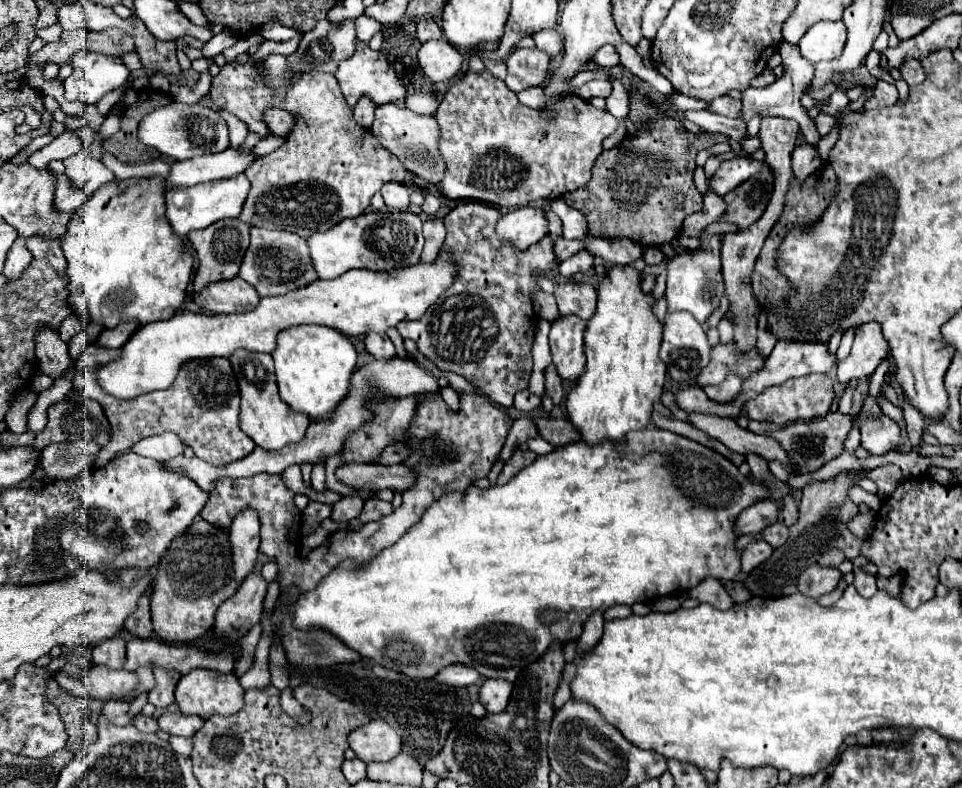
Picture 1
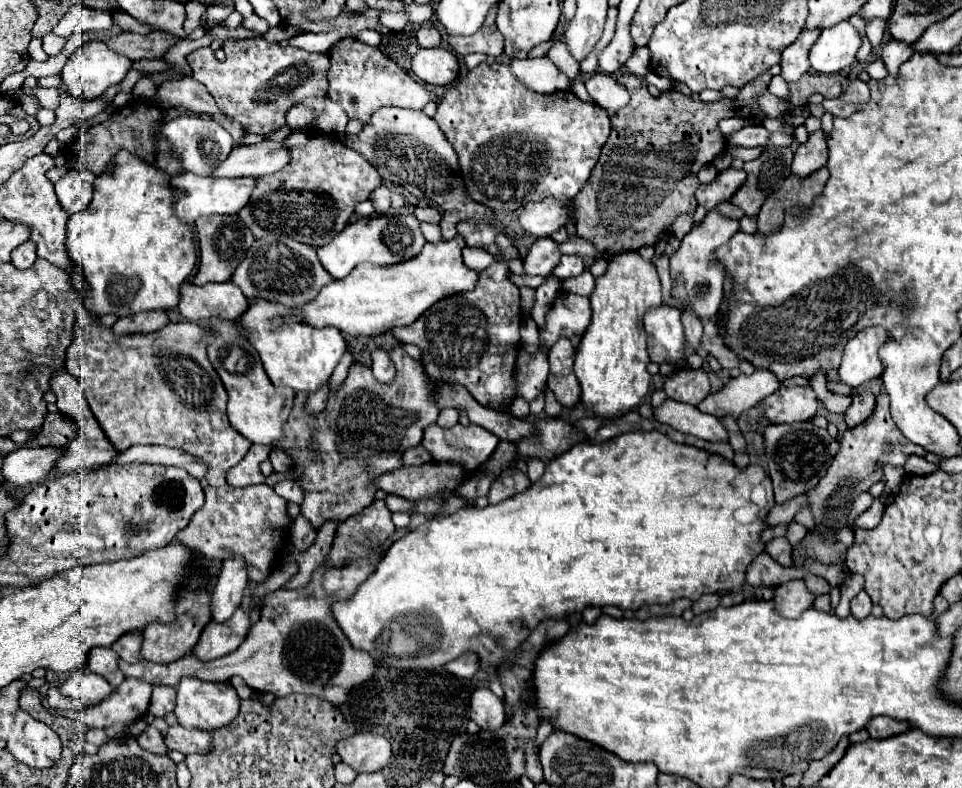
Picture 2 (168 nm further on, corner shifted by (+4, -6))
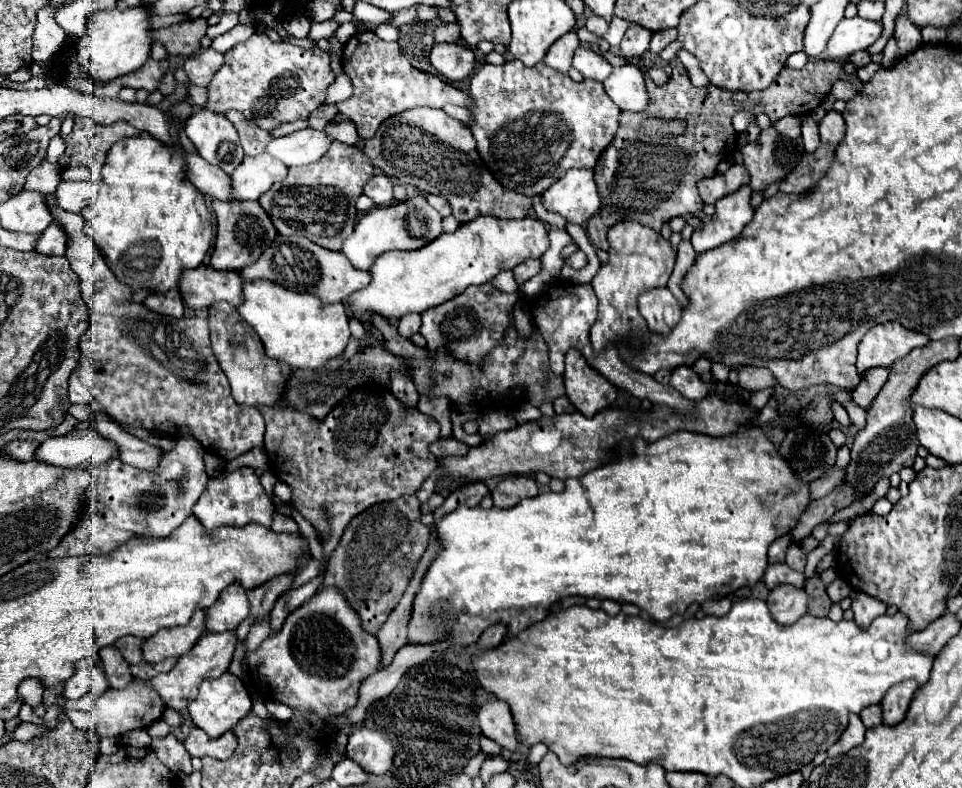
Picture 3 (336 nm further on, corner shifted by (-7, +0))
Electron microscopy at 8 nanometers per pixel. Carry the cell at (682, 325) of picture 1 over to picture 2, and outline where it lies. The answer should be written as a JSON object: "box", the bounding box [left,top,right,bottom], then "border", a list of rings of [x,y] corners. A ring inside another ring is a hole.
{"box":[643,306,685,364],"border":[[[659,306],[647,312],[643,318],[647,332],[649,358],[657,364],[679,364],[685,360],[685,328],[681,324],[681,312],[673,306]]]}

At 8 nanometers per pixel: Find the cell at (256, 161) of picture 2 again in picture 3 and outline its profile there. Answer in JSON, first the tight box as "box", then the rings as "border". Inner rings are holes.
{"box":[266,128,332,166],"border":[[[306,128],[284,138],[272,138],[266,146],[266,152],[282,160],[286,166],[300,166],[322,158],[328,152],[330,144],[332,138],[326,136],[326,132]]]}

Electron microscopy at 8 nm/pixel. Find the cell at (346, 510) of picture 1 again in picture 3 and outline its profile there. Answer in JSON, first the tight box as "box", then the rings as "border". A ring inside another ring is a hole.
{"box":[270,576,322,636],"border":[[[318,576],[318,578],[306,582],[304,586],[296,588],[296,590],[288,590],[286,594],[282,594],[282,596],[276,600],[276,604],[274,604],[272,612],[270,612],[270,636],[280,630],[282,622],[286,620],[286,616],[288,616],[292,610],[296,610],[298,606],[304,606],[304,604],[314,596],[314,592],[318,590],[320,584],[322,584],[322,578]]]}

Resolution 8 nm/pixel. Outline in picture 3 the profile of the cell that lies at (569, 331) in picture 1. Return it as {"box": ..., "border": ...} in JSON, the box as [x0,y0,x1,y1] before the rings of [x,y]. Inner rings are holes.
{"box":[566,350,618,418],"border":[[[578,350],[566,354],[566,396],[586,416],[592,418],[602,408],[614,404],[618,390],[596,370],[592,370]]]}

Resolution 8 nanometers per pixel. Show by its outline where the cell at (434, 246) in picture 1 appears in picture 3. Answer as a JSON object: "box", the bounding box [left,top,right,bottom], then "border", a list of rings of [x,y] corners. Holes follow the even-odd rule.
{"box":[362,108,532,224],"border":[[[418,108],[388,118],[370,140],[364,140],[362,152],[370,158],[374,168],[388,178],[394,178],[394,182],[410,184],[424,194],[444,196],[460,224],[478,216],[494,216],[502,220],[522,218],[532,208],[532,198],[506,190],[492,178],[476,150],[476,140],[470,128],[460,120],[450,118],[444,110]]]}

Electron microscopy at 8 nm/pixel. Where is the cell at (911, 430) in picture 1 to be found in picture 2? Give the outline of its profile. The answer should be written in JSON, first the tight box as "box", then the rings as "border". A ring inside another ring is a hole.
{"box":[903,456,939,474],"border":[[[911,456],[911,458],[905,462],[903,468],[905,468],[907,474],[929,474],[929,472],[939,470],[937,464],[927,462],[923,456]]]}

